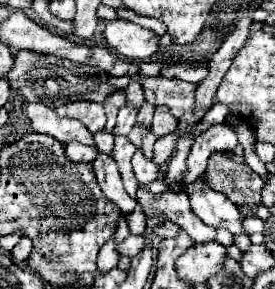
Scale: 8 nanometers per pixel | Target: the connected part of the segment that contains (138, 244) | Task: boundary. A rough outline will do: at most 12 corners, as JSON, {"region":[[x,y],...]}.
{"region":[[129,235],[117,249],[135,257],[145,247],[145,237]]}

